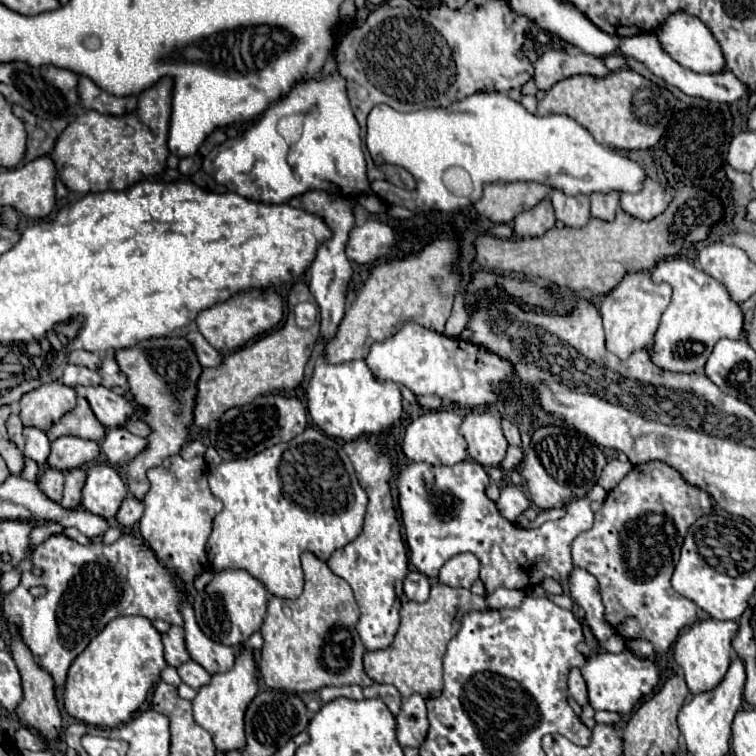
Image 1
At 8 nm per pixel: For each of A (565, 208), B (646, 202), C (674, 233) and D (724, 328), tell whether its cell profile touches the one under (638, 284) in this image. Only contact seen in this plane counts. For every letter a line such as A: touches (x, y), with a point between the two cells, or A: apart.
A: apart
B: apart
C: touches (623, 277)
D: touches (667, 305)

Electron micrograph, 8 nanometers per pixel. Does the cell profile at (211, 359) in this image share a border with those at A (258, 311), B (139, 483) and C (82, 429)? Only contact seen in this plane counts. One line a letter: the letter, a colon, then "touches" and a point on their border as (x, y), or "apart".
A: touches (207, 341)
B: touches (193, 349)
C: apart

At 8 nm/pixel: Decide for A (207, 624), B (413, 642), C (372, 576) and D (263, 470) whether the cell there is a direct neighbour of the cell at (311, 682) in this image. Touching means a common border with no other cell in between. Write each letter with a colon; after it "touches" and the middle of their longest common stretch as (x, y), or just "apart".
A: touches (265, 614)
B: touches (364, 668)
C: touches (355, 602)
D: touches (302, 575)

